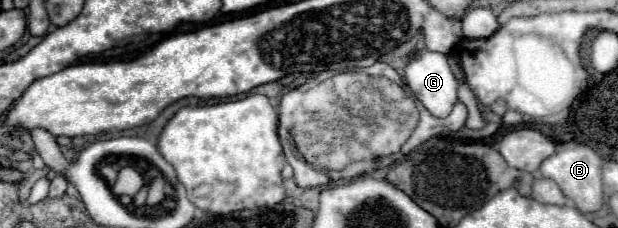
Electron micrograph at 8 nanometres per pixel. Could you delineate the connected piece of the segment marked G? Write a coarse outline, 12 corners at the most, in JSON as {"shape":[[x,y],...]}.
{"shape":[[418,51],[406,85],[434,117],[450,115],[460,83],[442,53]]}

